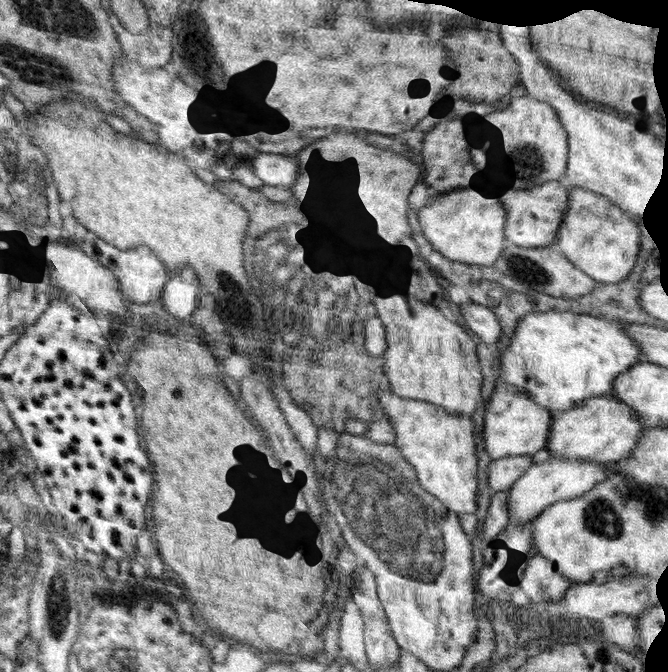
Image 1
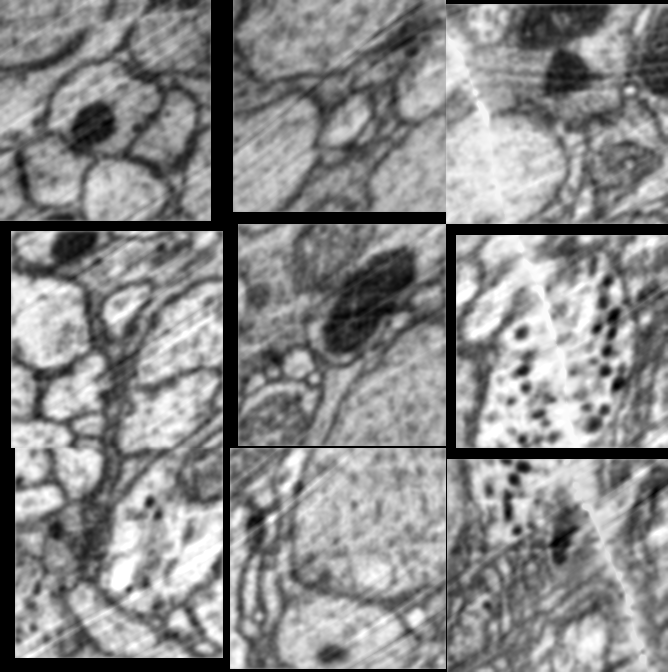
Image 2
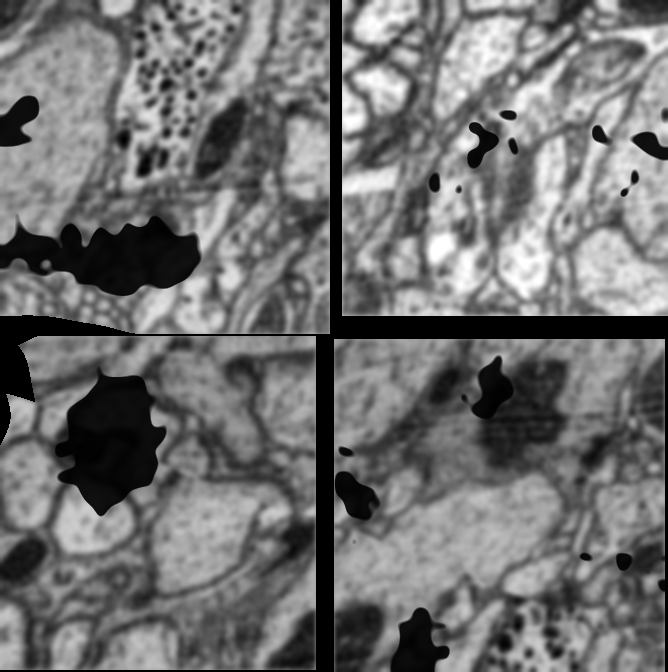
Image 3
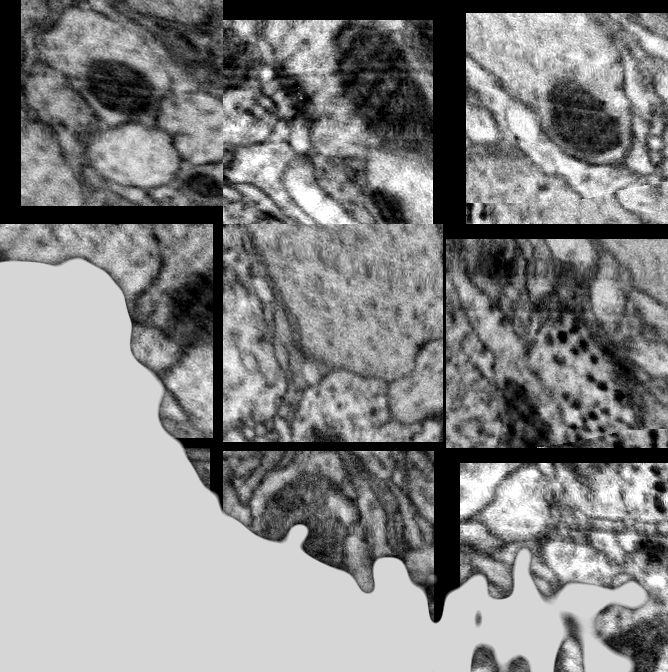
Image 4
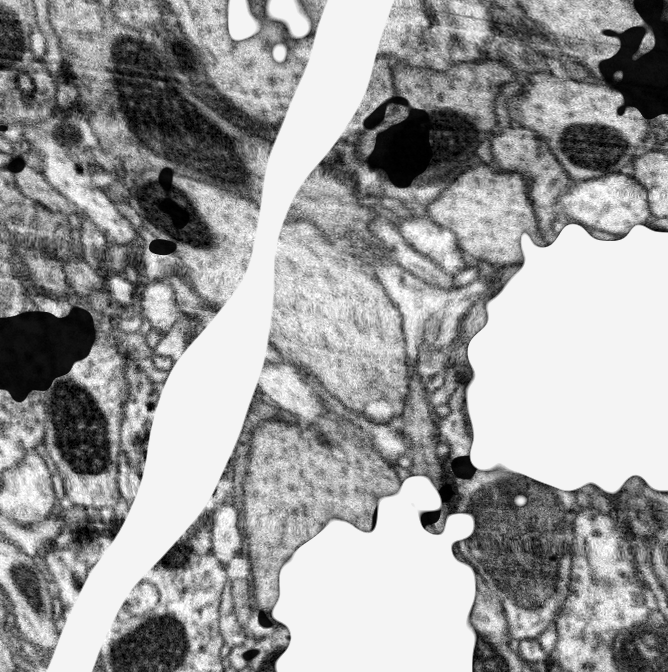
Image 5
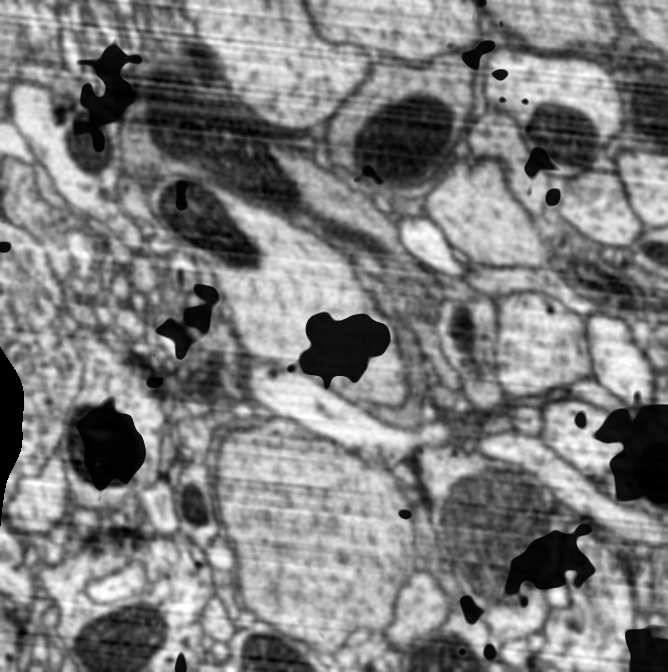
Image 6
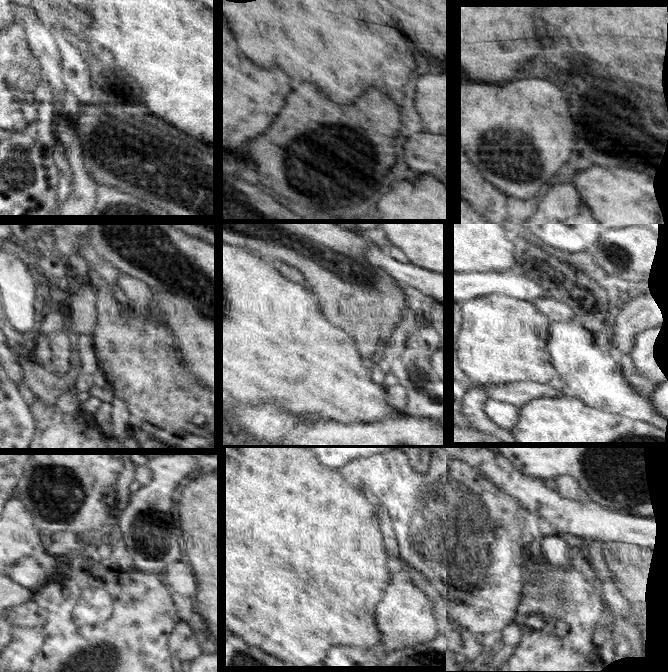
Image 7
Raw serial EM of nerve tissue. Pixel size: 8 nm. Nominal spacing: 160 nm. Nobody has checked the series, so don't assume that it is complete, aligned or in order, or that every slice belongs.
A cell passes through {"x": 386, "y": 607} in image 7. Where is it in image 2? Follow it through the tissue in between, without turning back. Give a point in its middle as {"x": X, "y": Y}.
{"x": 353, "y": 645}

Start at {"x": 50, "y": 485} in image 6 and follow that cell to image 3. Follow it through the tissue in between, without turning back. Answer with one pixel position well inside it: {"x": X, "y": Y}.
{"x": 309, "y": 172}

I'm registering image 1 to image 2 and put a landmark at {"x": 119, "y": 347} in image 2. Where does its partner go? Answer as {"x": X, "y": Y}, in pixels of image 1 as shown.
{"x": 501, "y": 376}

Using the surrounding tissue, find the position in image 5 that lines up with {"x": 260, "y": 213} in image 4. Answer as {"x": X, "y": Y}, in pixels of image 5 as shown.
{"x": 33, "y": 205}

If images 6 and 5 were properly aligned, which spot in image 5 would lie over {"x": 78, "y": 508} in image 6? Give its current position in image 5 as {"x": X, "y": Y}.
{"x": 68, "y": 499}

